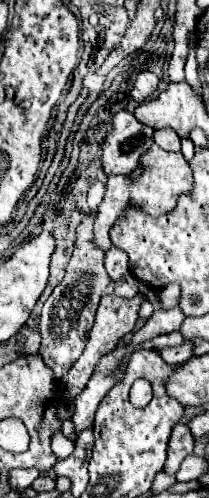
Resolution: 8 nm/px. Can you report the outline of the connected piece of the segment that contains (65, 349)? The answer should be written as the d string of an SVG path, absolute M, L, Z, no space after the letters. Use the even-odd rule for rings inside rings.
M84 218L76 228L76 246L72 260L66 268L64 280L54 288L50 298L42 306L40 314L40 334L42 342L38 348L38 356L44 360L44 364L54 372L56 384L60 384L62 376L72 368L72 364L80 358L84 352L84 344L88 340L88 332L92 330L94 316L98 302L102 294L106 294L112 280L108 280L102 264L102 252L94 252L92 244L82 244L82 236L92 236L92 220Z

